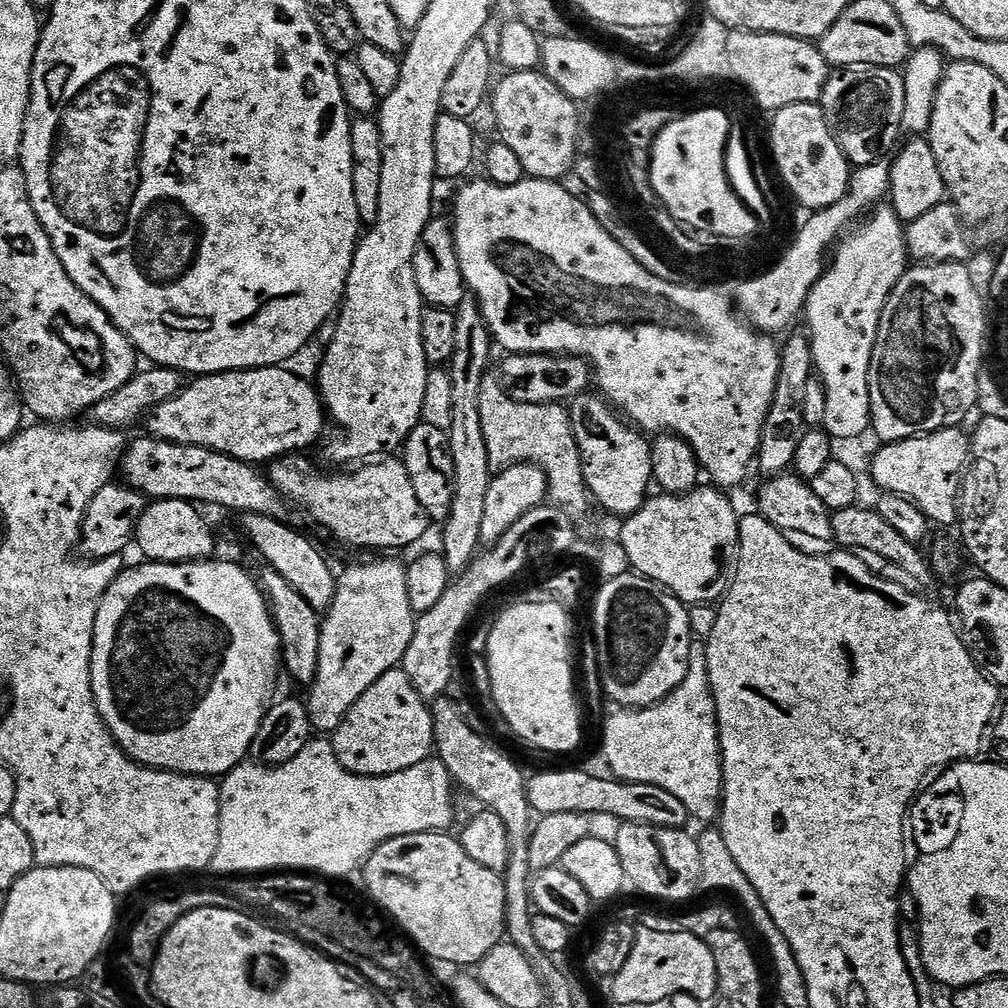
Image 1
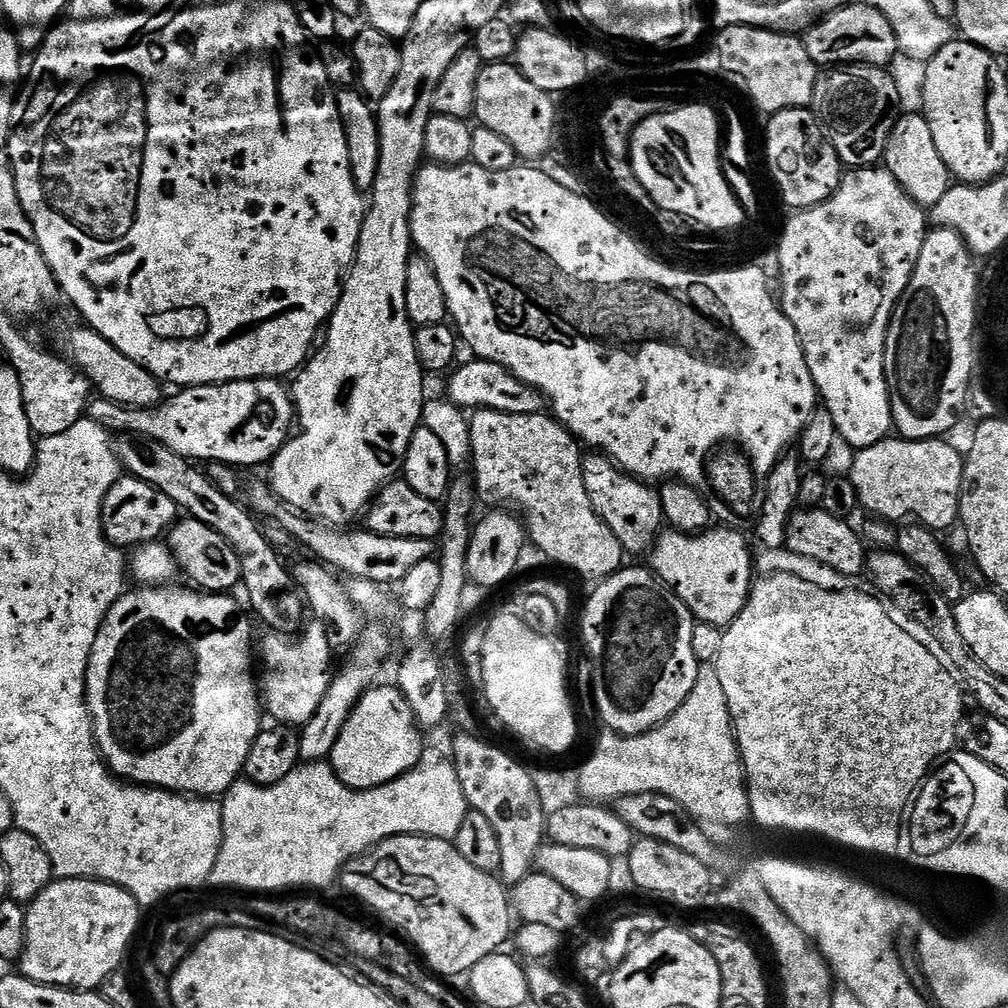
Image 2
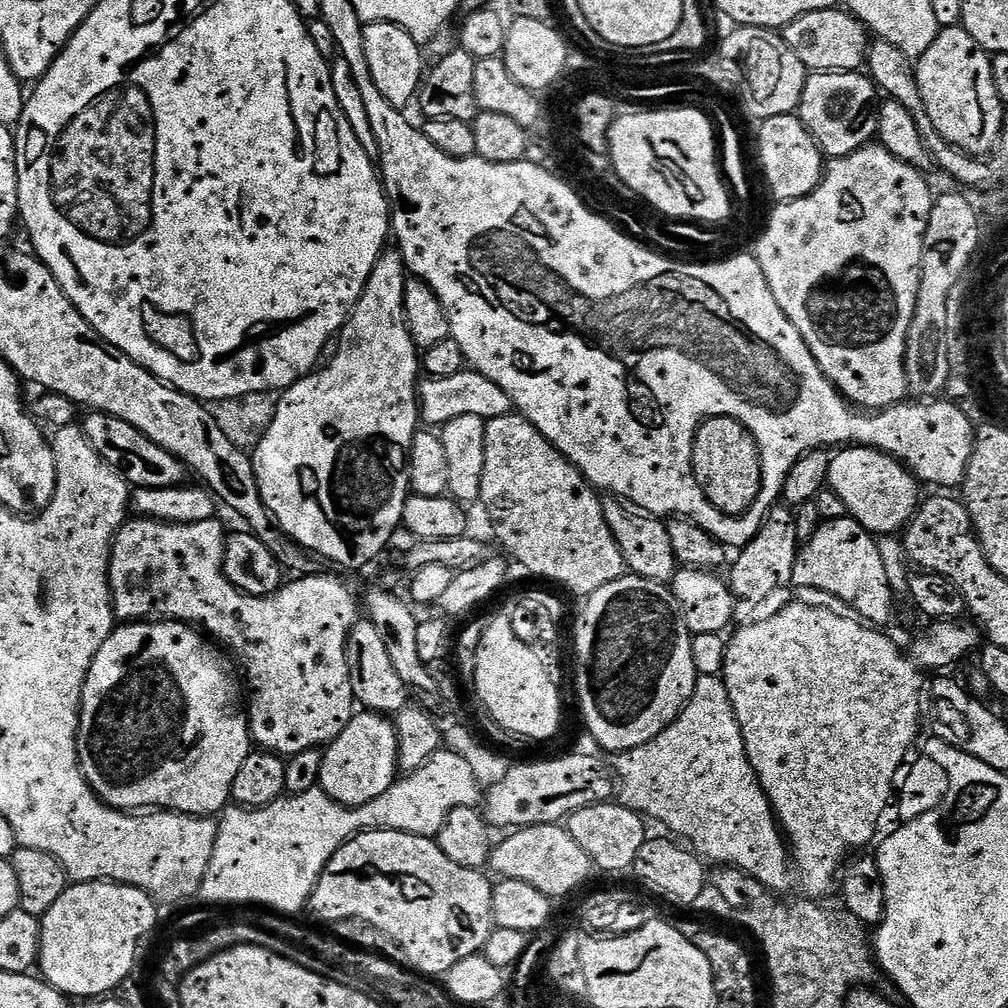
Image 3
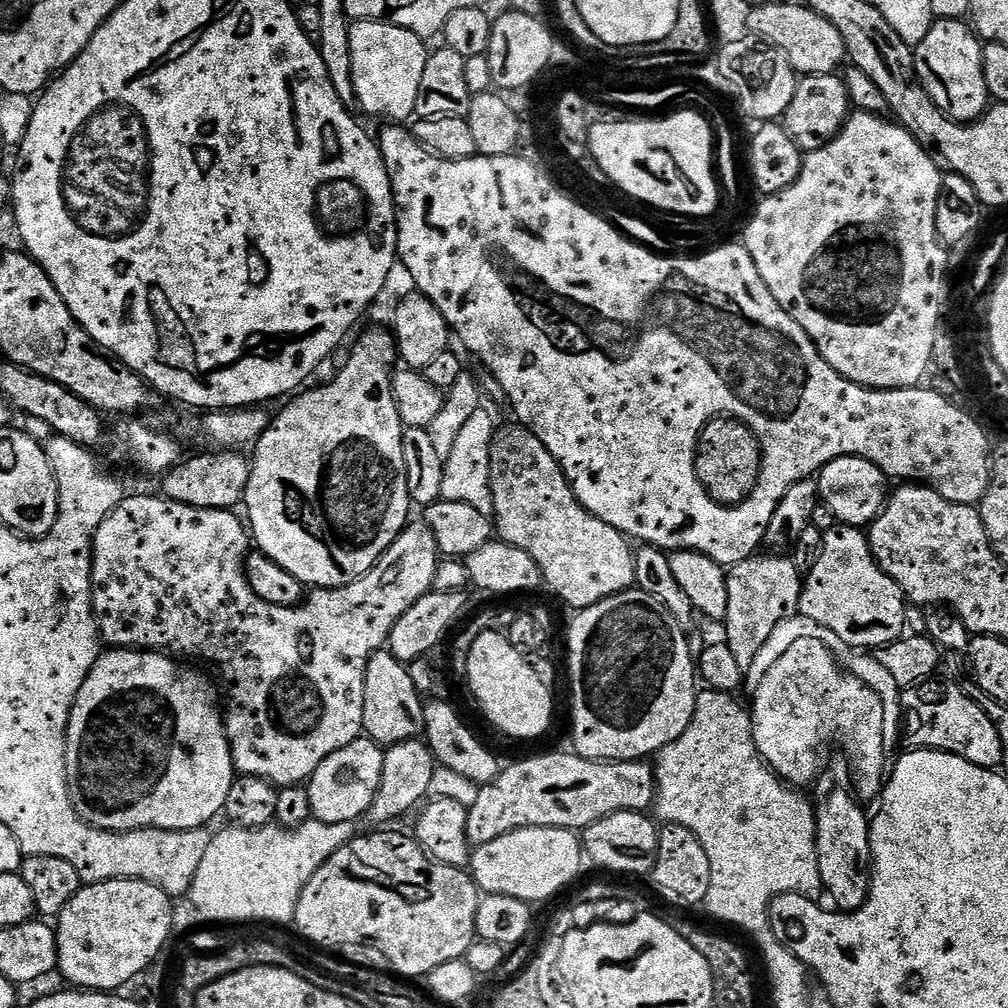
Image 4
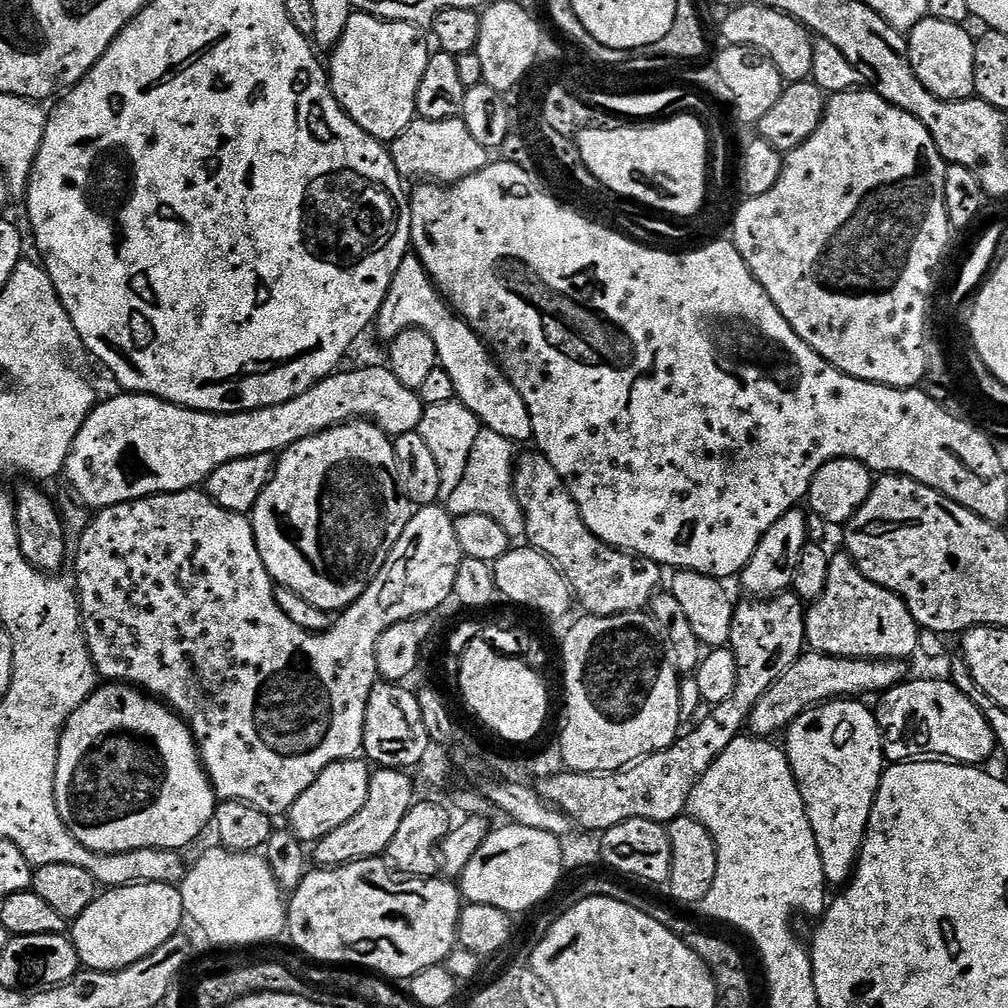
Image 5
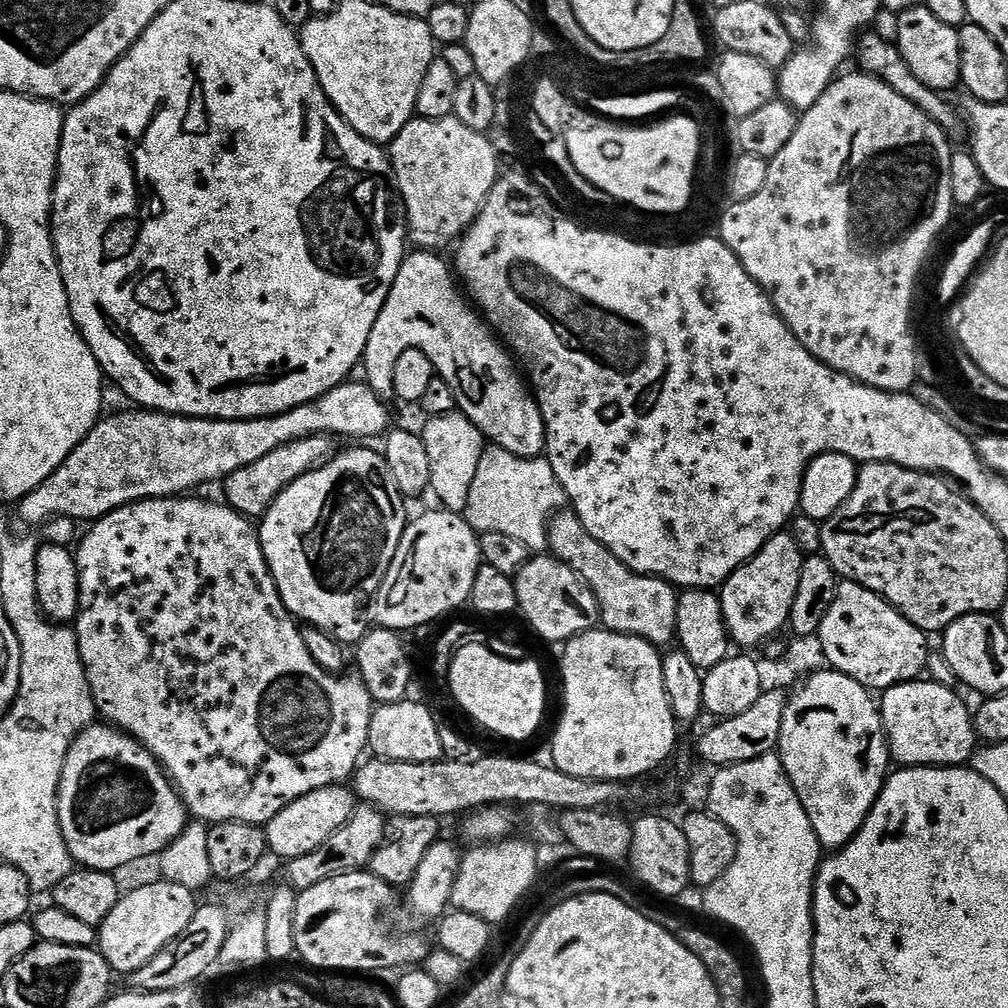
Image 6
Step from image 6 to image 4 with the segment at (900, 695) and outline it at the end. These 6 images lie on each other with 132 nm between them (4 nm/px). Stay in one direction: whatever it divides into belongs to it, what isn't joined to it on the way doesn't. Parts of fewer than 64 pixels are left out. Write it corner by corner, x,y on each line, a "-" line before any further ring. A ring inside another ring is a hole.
936,679
922,680
913,687
903,689
904,697
901,698
900,704
908,715
908,732
912,735
913,745
961,756
966,758
966,762
974,762
974,766
999,769
1002,762
1002,738
998,738
998,730
992,719
985,714
982,706
978,706
968,697
963,687
960,689
956,684
947,684
944,680

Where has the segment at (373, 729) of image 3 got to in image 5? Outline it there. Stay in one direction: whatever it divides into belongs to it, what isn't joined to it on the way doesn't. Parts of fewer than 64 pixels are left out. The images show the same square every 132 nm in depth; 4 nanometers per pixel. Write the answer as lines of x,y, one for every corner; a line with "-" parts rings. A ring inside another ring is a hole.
363,759
335,760
333,764
326,766
326,770
322,770
316,781
296,799
291,812
287,813
287,823
300,840
320,840
326,834
338,830
342,822
350,822
350,818
354,818
354,814
358,814
358,810
366,806
371,777
369,765

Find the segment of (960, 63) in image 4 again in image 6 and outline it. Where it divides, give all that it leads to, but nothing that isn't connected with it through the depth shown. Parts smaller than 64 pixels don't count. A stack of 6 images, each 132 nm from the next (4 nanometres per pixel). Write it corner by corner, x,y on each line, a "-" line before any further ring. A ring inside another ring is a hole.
923,6
907,8
895,17
896,36
902,58
906,58
906,66
926,86
935,92
947,93
947,88
960,84
960,34
959,31
939,18
934,18
930,10
-
900,39
900,40
899,40

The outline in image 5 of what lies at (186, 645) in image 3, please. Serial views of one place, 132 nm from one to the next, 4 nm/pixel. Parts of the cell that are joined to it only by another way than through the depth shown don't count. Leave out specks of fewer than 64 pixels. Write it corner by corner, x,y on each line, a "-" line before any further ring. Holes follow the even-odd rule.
104,682
96,691
70,714
70,718
64,727
64,733
60,736
60,749
58,750
58,762
56,763
56,781
54,782
54,798
58,806
58,814
62,814
62,822
86,846
95,852
133,852
134,850
146,850
158,848
161,850
184,850
187,844
192,844
204,832
204,827
213,823
218,797
212,789
212,780
200,761
200,747
196,745
196,739
192,733
192,727
173,712
163,701
148,695
147,692
131,685
119,682

